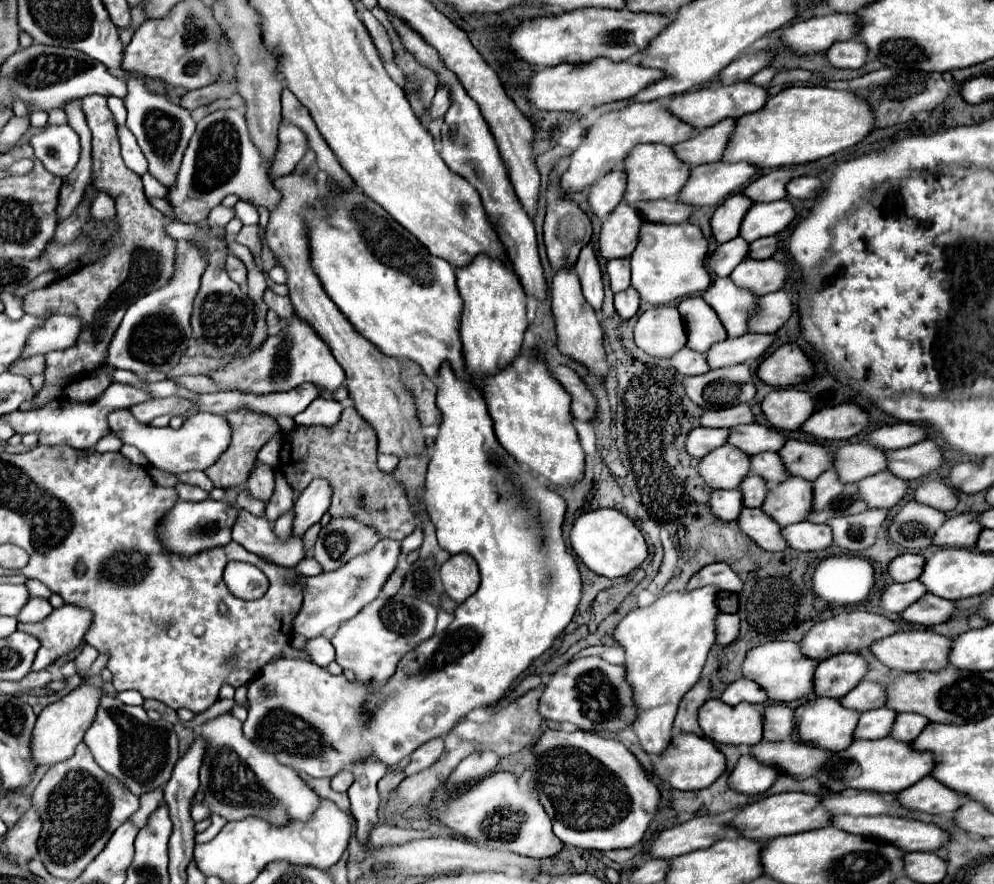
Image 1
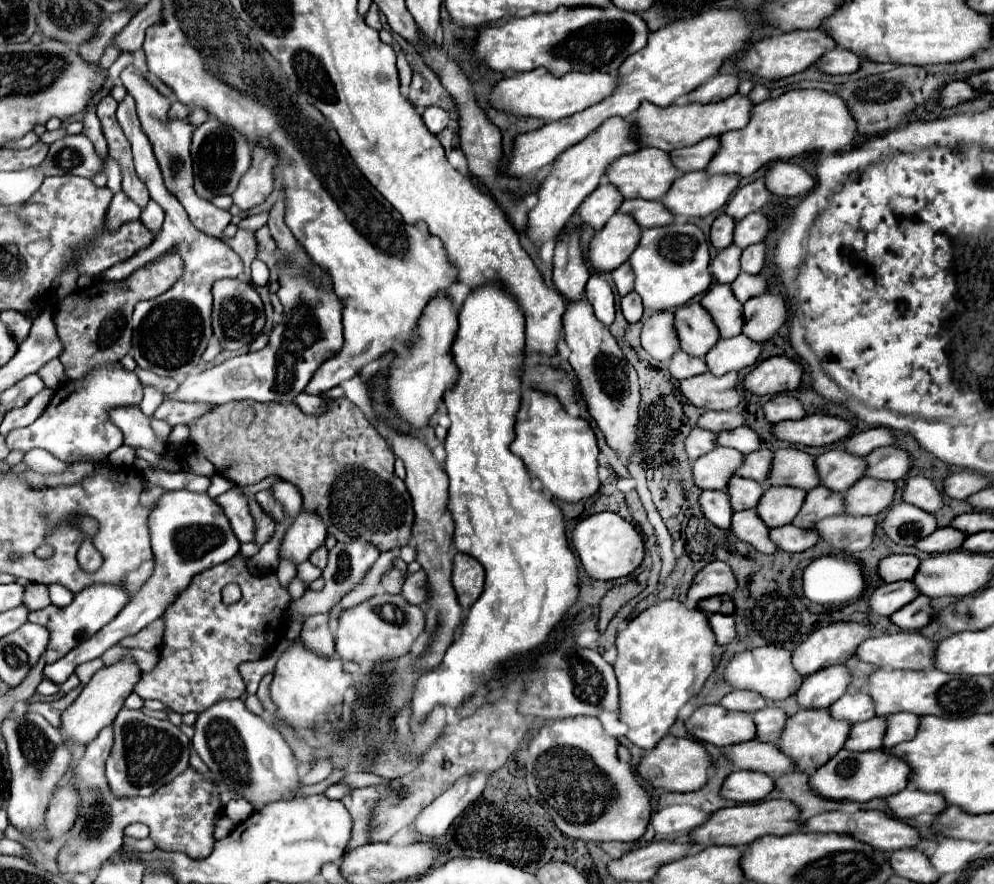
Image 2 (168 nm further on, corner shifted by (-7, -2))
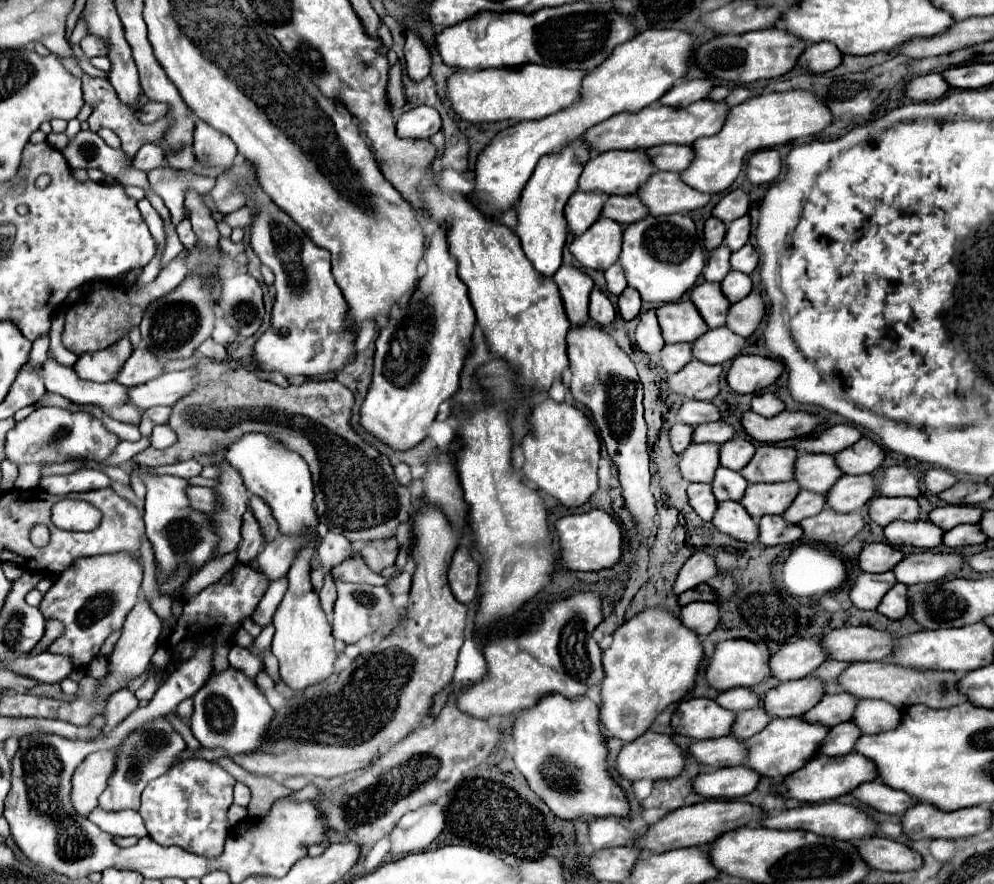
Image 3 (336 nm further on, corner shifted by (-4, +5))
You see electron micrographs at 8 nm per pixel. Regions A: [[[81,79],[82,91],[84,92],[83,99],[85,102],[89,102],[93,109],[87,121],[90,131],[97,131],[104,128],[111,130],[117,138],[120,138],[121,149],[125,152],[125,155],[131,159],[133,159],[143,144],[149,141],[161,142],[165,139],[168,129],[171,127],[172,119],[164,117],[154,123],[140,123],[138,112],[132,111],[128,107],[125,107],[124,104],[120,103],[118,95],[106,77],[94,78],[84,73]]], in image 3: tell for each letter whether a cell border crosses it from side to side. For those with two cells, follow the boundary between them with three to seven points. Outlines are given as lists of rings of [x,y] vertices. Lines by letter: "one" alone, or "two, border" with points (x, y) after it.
A: one

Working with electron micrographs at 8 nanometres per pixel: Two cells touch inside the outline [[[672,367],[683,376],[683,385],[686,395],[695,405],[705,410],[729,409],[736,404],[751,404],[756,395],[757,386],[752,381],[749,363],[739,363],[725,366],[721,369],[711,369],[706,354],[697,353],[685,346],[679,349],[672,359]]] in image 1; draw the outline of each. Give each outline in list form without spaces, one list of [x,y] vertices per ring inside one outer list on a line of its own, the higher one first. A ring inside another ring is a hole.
[[[688,346],[679,349],[678,352],[672,355],[670,363],[681,376],[698,376],[711,370],[706,354],[697,353],[697,351],[689,349]]]
[[[739,363],[698,376],[683,376],[684,390],[695,405],[705,410],[751,404],[757,386],[750,371],[749,363]]]

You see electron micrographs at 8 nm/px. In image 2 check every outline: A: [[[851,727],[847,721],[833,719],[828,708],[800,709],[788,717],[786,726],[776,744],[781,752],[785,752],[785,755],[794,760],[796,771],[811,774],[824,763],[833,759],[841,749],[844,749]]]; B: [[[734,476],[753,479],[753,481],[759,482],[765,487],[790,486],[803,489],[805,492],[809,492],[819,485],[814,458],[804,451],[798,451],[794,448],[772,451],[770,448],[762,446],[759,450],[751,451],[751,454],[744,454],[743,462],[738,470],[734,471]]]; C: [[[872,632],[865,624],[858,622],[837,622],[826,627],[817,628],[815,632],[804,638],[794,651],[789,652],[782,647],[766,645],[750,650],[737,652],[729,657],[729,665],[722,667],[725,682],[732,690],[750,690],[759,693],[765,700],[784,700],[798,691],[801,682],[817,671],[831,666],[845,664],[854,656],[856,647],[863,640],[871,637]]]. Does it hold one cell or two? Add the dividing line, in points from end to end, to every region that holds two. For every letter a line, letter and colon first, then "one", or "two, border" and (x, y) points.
A: one
B: two, border (773, 451), (770, 468), (765, 484)
C: two, border (792, 652), (790, 654), (790, 662), (804, 677)

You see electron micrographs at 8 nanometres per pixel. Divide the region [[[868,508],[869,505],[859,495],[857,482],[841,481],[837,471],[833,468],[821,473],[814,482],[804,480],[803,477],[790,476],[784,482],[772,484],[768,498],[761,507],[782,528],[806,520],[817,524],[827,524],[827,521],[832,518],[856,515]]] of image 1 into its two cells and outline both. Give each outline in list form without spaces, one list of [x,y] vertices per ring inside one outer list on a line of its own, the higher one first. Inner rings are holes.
[[[831,468],[813,482],[813,509],[807,521],[827,524],[832,518],[856,515],[868,508],[859,495],[857,482],[841,481],[837,471]]]
[[[790,476],[784,482],[772,484],[761,509],[782,528],[806,521],[813,509],[813,482]]]

